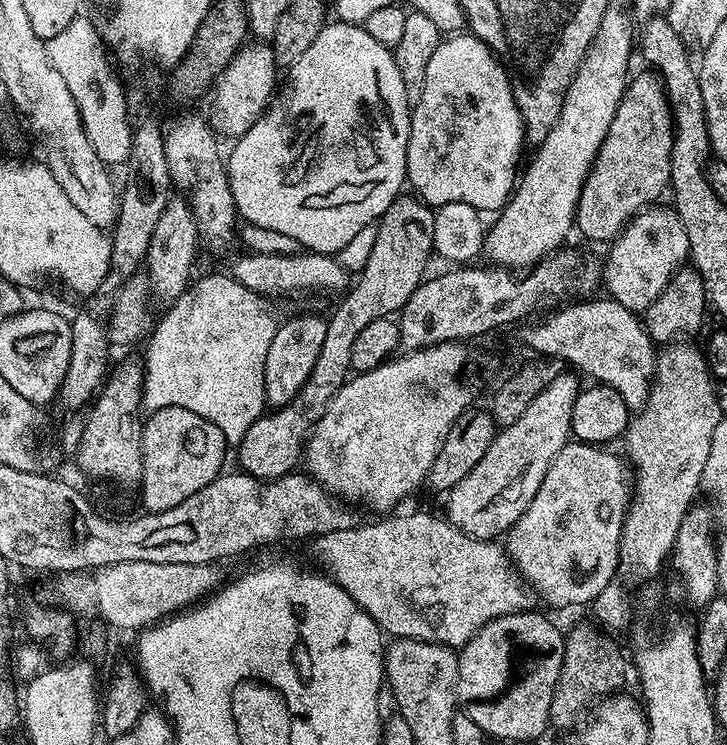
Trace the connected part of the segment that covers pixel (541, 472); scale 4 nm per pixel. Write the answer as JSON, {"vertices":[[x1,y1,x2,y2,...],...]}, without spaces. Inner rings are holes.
{"vertices":[[557,374,550,386,526,406,518,422,497,431,482,462,478,462,462,482,448,489,448,501,444,504,448,523,461,528,468,536,495,541,503,537,518,518,522,518,526,506,534,502,534,494,538,494,538,486,542,486,550,462,554,462,562,446,570,443,574,402,582,390,582,384,575,380,575,375,572,376]]}

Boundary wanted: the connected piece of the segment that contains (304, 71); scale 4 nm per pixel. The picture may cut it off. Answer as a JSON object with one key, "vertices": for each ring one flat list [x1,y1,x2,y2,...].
{"vertices":[[339,22,325,23,324,28,310,42,306,54,298,58,287,69,288,81,283,81,282,87,275,93,274,99,268,105,263,116,246,130,235,141,232,153,227,153,226,167,230,190,234,194,237,213,240,213,249,223,278,230,287,237,294,238,300,244,301,249,310,252,336,254,368,224,376,224,384,212,396,201,405,187,408,175,408,163,406,162,406,150,408,149,408,135,410,134,410,122,412,113,406,94,406,86,402,82,402,74,398,74,398,66,393,49,382,46,382,42,374,42,370,34,366,34,363,26,358,24,341,24]]}

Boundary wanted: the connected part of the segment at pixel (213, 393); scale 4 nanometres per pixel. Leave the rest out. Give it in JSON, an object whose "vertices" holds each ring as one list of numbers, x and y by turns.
{"vertices":[[216,272,213,276,193,279,184,292,167,305,168,313,159,317,147,337,148,349,144,352,142,367,144,370,144,403,148,410,182,406,194,414,202,414,218,430,222,430,229,445,239,445,246,430,266,411,264,398,264,367,266,354,270,351,270,342,278,320,272,317,268,309,269,302,263,295,248,289,231,274]]}

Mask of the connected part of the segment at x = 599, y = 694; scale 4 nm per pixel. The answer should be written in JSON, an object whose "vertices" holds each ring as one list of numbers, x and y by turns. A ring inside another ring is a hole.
{"vertices":[[591,623,580,624,564,638,564,661,558,674,554,698,550,706,550,724,553,729,575,725,580,711,593,702,615,693,624,680,624,664,620,661,620,652,608,640,603,640],[592,700,592,701,591,701],[573,723,573,724,572,724],[567,724,572,724,568,725]]}

